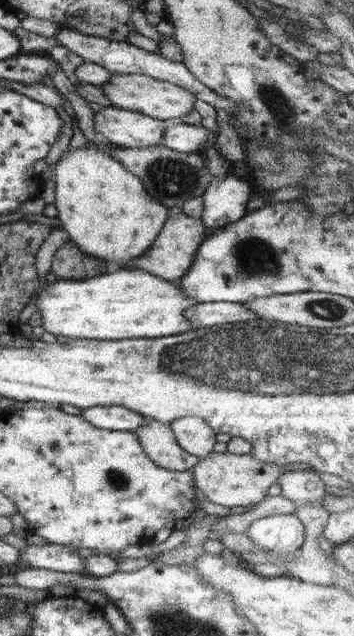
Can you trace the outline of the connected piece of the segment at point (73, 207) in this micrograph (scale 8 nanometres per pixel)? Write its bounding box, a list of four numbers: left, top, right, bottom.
[54,144,169,269]

